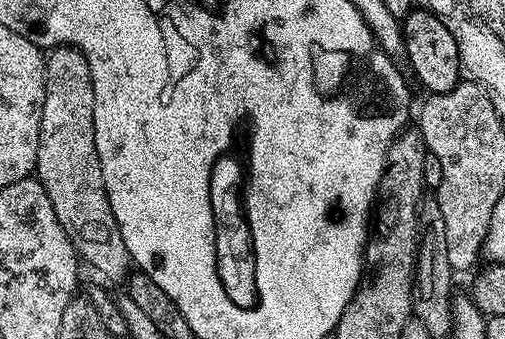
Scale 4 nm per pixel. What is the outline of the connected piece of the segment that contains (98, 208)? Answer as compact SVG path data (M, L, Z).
M59 46L46 56L46 93L38 135L36 179L42 183L44 190L48 190L48 198L52 198L52 210L56 210L56 218L66 231L68 239L74 243L79 257L85 263L87 260L100 275L107 276L110 280L125 281L131 271L132 261L124 246L124 238L120 238L120 226L116 226L116 218L108 202L100 158L96 154L92 74L88 70L84 54L78 48Z

